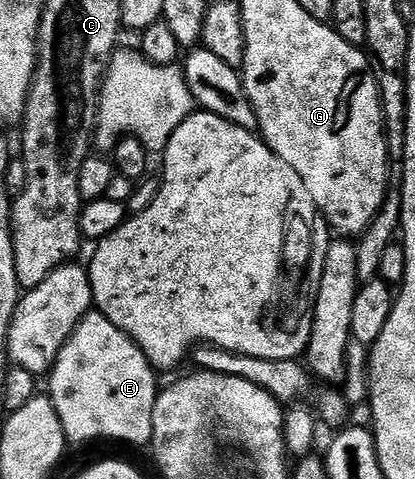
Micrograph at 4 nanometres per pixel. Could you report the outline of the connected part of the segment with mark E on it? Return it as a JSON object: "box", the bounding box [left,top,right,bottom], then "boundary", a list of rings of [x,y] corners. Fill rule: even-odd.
{"box":[48,311,160,445],"boundary":[[[91,311],[86,314],[86,317],[76,326],[75,331],[71,334],[70,339],[60,351],[60,355],[54,361],[54,368],[48,374],[50,380],[50,390],[48,396],[50,402],[56,407],[56,411],[60,415],[60,423],[62,430],[66,432],[67,442],[82,445],[85,441],[98,441],[101,437],[107,437],[110,441],[127,441],[130,445],[150,445],[152,439],[152,411],[154,410],[154,401],[159,395],[160,384],[156,378],[155,370],[150,364],[150,360],[146,358],[145,351],[129,337],[124,331],[120,331],[120,327],[116,327],[116,323],[109,321],[105,315],[97,311]]]}

